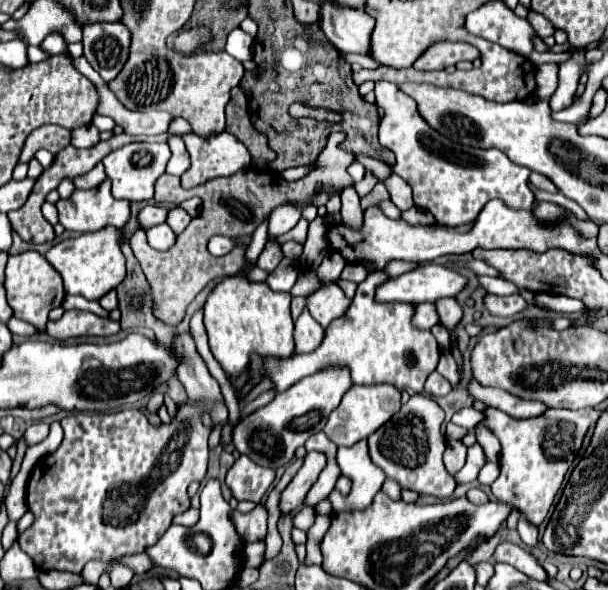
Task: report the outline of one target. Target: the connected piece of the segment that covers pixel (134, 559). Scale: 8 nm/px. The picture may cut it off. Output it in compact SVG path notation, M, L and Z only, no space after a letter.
M146 553L125 555L116 558L116 561L129 566L137 574L144 574L154 566Z

